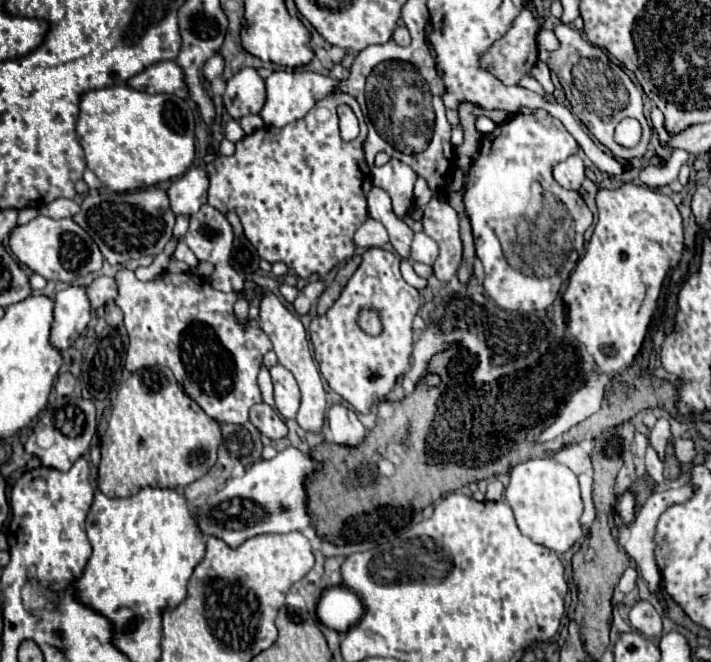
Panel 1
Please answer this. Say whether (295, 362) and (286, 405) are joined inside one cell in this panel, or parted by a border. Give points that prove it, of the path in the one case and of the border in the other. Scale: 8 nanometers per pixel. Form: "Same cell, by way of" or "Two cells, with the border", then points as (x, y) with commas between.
Two cells, with the border (279, 363), (281, 364), (281, 366), (287, 368), (287, 370), (289, 370), (291, 374), (293, 374), (300, 388), (300, 408), (297, 412), (296, 419)

